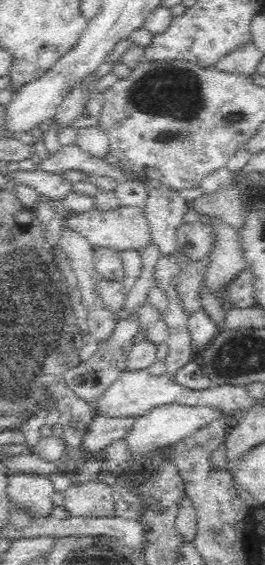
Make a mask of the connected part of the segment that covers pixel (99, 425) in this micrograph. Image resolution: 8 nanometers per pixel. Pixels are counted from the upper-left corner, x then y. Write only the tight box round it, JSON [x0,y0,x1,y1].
[84,414,136,452]

